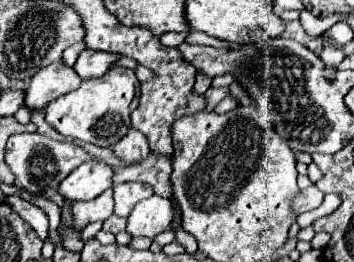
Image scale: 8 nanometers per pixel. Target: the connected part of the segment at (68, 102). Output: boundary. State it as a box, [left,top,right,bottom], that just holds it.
[45,66,139,146]

